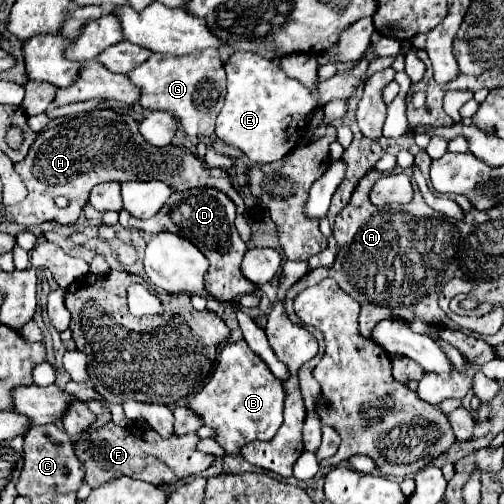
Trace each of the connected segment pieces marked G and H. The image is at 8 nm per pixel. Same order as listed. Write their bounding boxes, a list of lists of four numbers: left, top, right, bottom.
[[128,48,226,138],[2,110,250,242]]

